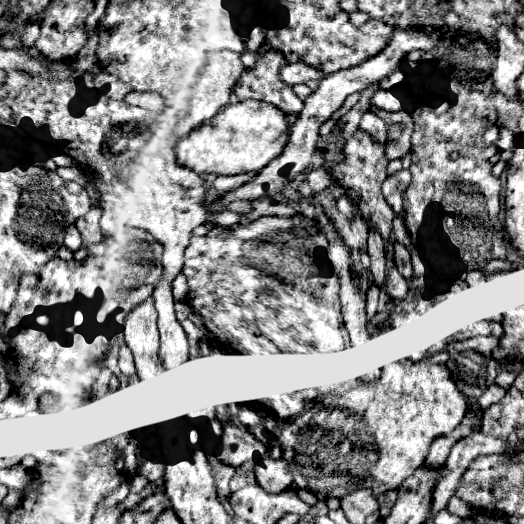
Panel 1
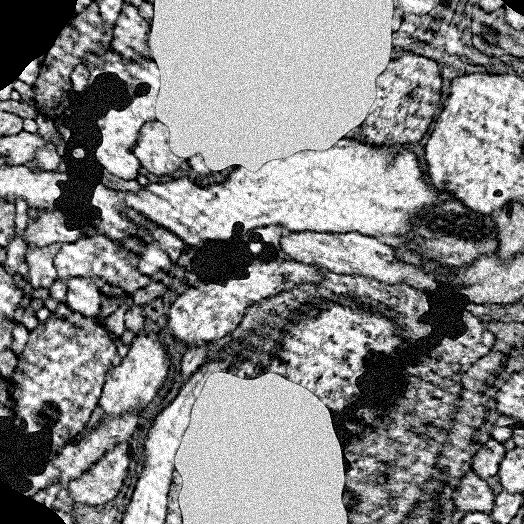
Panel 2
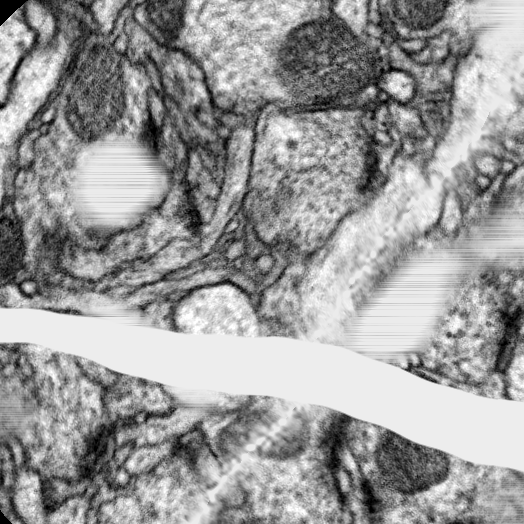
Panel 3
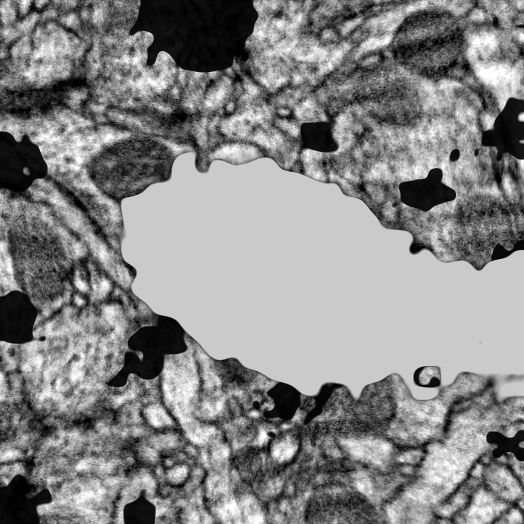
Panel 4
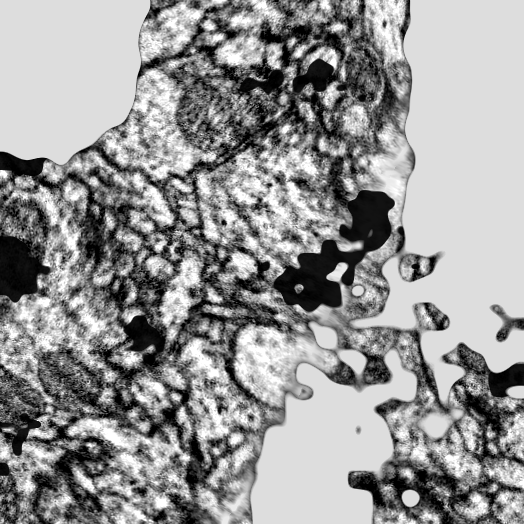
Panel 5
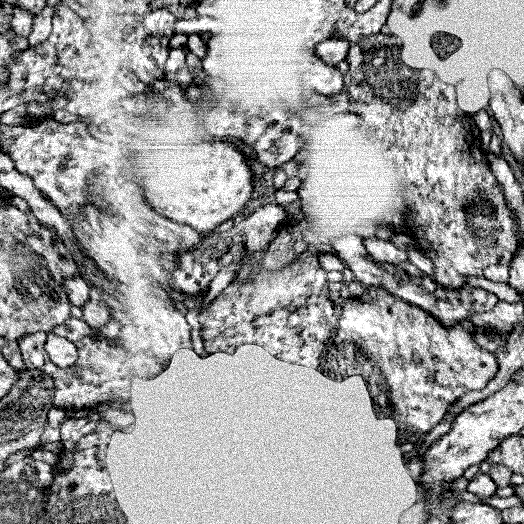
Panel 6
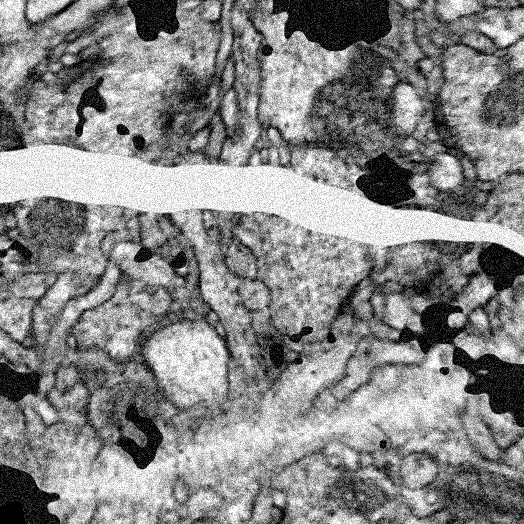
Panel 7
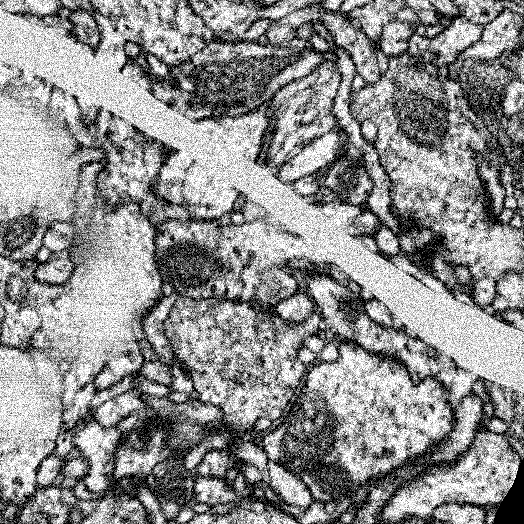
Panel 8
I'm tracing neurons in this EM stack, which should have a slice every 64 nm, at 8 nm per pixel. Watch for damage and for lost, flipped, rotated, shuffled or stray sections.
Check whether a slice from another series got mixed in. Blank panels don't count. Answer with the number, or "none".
2

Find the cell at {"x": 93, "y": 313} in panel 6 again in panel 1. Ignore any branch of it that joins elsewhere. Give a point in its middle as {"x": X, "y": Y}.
{"x": 90, "y": 229}

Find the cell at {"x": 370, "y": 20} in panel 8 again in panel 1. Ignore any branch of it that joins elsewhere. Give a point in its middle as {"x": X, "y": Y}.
{"x": 299, "y": 14}

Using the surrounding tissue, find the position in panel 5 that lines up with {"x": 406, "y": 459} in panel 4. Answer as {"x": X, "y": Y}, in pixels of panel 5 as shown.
{"x": 210, "y": 37}

